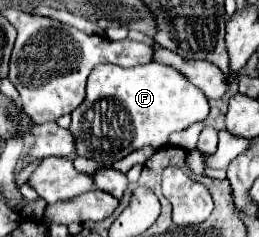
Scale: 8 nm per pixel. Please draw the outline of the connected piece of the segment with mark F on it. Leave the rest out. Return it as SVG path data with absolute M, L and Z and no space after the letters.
M152 61L126 69L102 63L96 65L88 77L86 99L72 111L70 131L76 137L78 155L112 165L144 145L154 149L166 145L170 133L182 131L196 121L204 121L208 113L210 105L204 93L170 65Z

